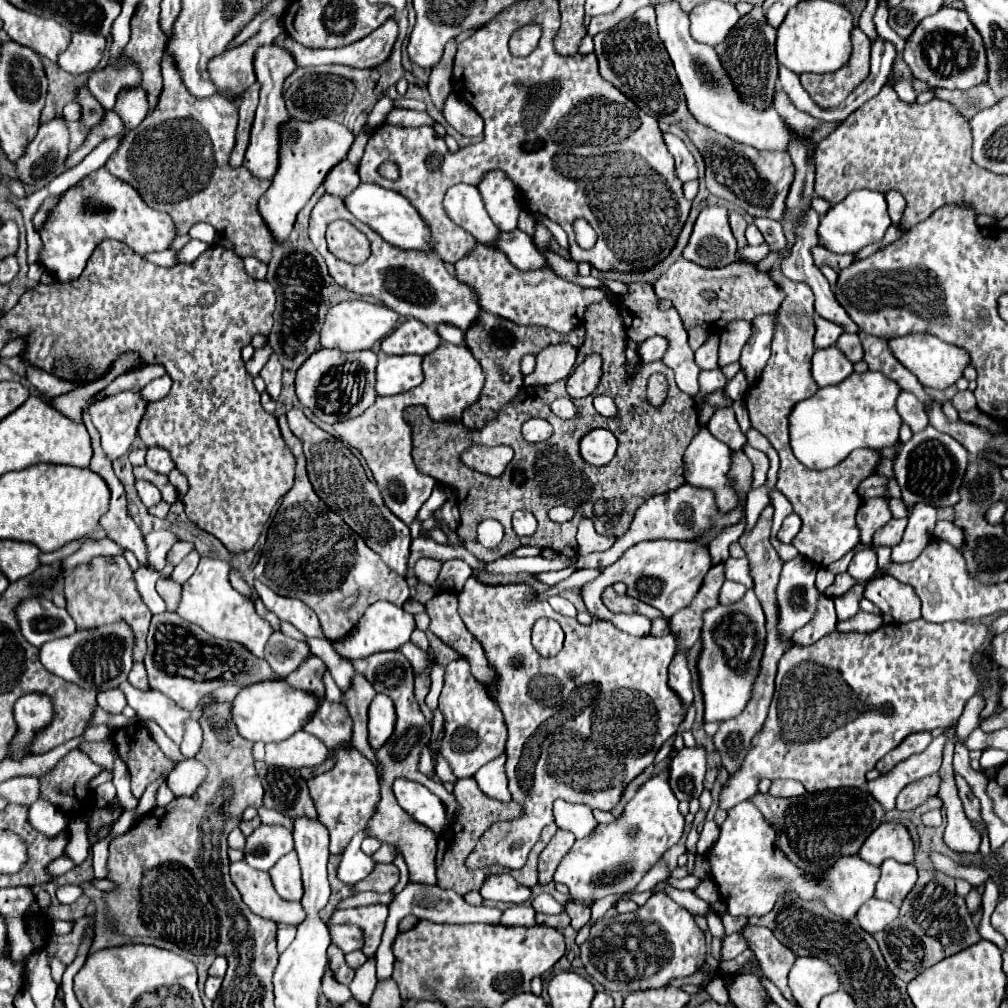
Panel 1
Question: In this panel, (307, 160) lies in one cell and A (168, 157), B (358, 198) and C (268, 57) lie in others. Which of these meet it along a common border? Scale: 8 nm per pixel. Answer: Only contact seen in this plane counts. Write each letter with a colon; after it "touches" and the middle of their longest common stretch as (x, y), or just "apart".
A: touches (262, 217)
B: apart
C: touches (278, 146)

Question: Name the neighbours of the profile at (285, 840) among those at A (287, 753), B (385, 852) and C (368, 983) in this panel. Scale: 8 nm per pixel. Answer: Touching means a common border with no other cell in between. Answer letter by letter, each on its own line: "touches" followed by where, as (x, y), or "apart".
A: apart
B: apart
C: apart

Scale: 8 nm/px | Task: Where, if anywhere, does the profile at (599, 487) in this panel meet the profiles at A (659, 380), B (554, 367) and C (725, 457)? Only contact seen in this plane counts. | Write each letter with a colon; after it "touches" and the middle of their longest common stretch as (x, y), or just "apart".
A: touches (667, 389)
B: touches (544, 384)
C: touches (684, 453)

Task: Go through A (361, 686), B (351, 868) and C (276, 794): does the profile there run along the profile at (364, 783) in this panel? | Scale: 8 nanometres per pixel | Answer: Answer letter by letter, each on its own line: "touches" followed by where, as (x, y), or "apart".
A: touches (363, 754)
B: touches (351, 839)
C: touches (311, 799)

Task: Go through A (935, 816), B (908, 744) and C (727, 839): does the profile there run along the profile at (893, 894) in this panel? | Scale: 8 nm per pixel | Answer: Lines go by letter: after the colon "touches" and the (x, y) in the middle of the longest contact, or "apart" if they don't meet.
A: apart
B: apart
C: touches (877, 881)

